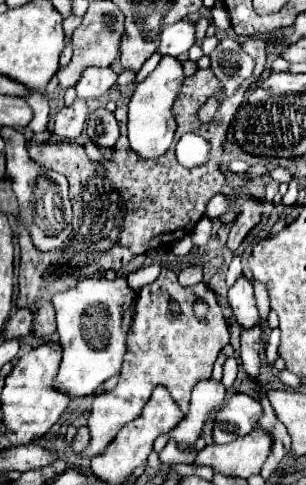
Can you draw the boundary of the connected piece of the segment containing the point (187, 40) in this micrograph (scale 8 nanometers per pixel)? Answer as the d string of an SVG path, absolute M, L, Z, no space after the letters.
M180 19L178 23L164 29L160 39L162 41L160 41L158 51L162 55L180 57L180 55L188 53L188 49L196 43L196 23L190 19Z

